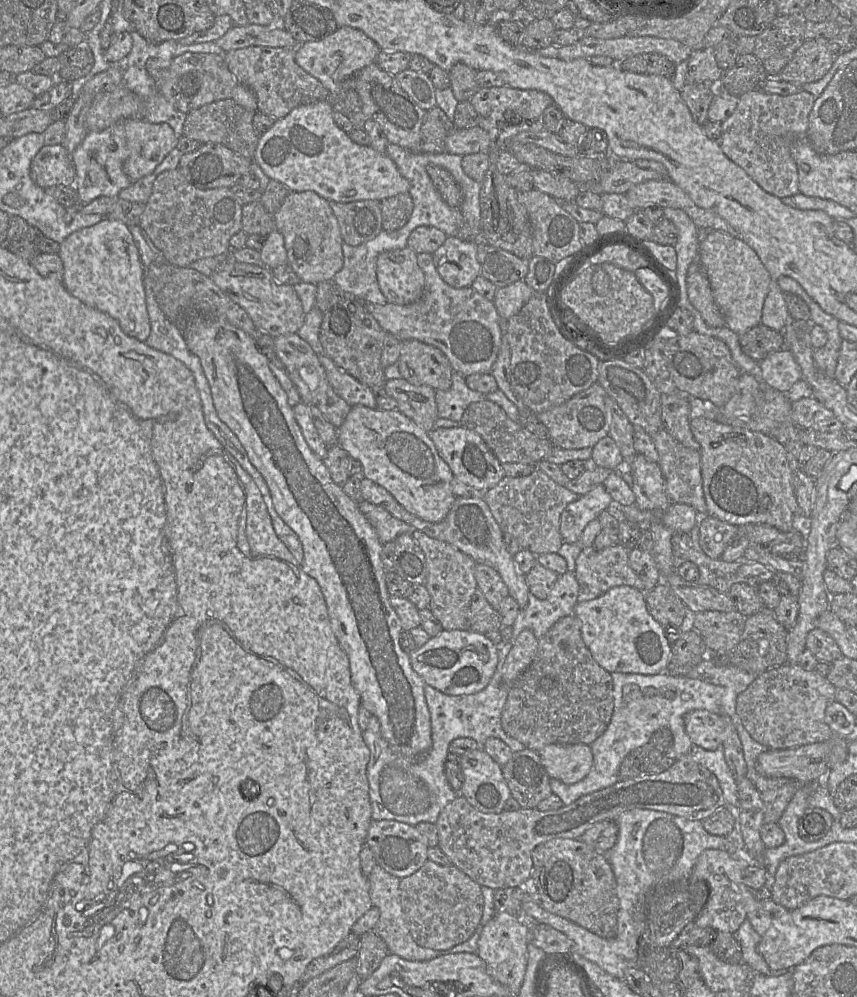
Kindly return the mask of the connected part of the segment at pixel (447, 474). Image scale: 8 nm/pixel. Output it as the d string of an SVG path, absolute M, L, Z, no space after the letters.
M363 405L351 406L343 423L337 428L336 444L344 449L350 458L361 463L362 477L385 488L409 513L431 523L442 521L448 514L456 499L451 488L454 475L439 456L428 433L399 410L382 411Z

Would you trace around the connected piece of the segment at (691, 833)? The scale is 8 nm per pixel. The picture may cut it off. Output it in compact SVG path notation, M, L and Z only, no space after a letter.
M632 809L620 814L615 822L618 826L618 839L615 845L605 853L615 876L617 883L616 892L619 899L617 916L617 933L612 939L604 939L585 928L555 914L546 911L534 896L534 890L526 885L526 891L521 898L522 919L532 923L542 923L564 933L572 940L572 953L597 964L608 974L624 980L627 968L642 968L640 937L646 928L647 910L646 903L650 890L656 887L654 893L658 893L665 886L672 885L677 880L690 877L693 867L700 854L707 849L728 850L728 841L725 836L717 836L708 833L699 820L688 820L669 813L649 809Z

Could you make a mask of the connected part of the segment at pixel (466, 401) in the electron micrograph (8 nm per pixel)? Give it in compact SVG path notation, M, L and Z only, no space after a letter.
M454 372L452 385L448 390L435 390L438 418L459 423L466 408L474 402L485 399L485 394L469 389L465 377Z

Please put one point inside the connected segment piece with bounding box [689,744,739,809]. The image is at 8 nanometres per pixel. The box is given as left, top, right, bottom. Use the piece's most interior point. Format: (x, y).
(714, 761)

